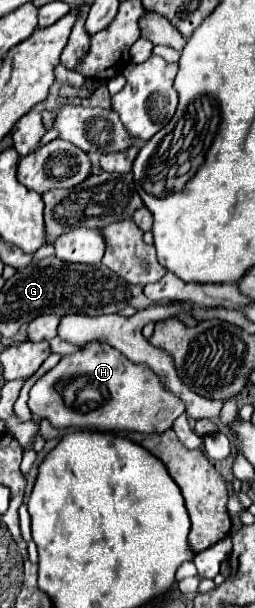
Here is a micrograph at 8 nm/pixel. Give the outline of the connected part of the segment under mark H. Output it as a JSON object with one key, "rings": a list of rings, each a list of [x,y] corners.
{"rings":[[[90,341],[80,351],[64,355],[54,369],[32,385],[28,407],[58,429],[92,427],[138,433],[162,433],[184,413],[182,401],[162,389],[146,365],[134,365],[104,341]]]}

